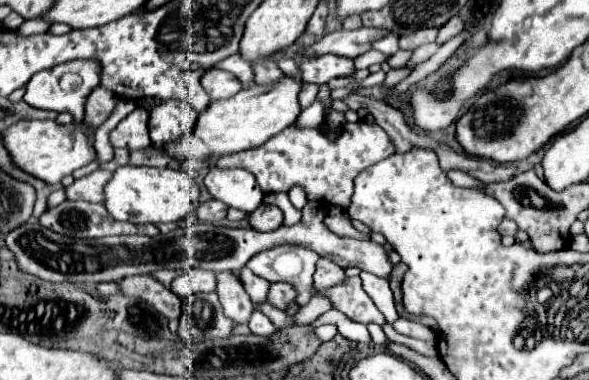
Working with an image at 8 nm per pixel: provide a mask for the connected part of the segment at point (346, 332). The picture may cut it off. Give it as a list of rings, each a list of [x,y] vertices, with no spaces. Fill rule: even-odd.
[[[328,310],[326,314],[318,316],[310,326],[316,328],[320,324],[334,324],[338,328],[338,332],[348,340],[354,340],[354,342],[360,342],[360,344],[370,342],[370,332],[368,332],[368,328],[364,324],[348,320],[348,316],[336,312],[336,310]]]

